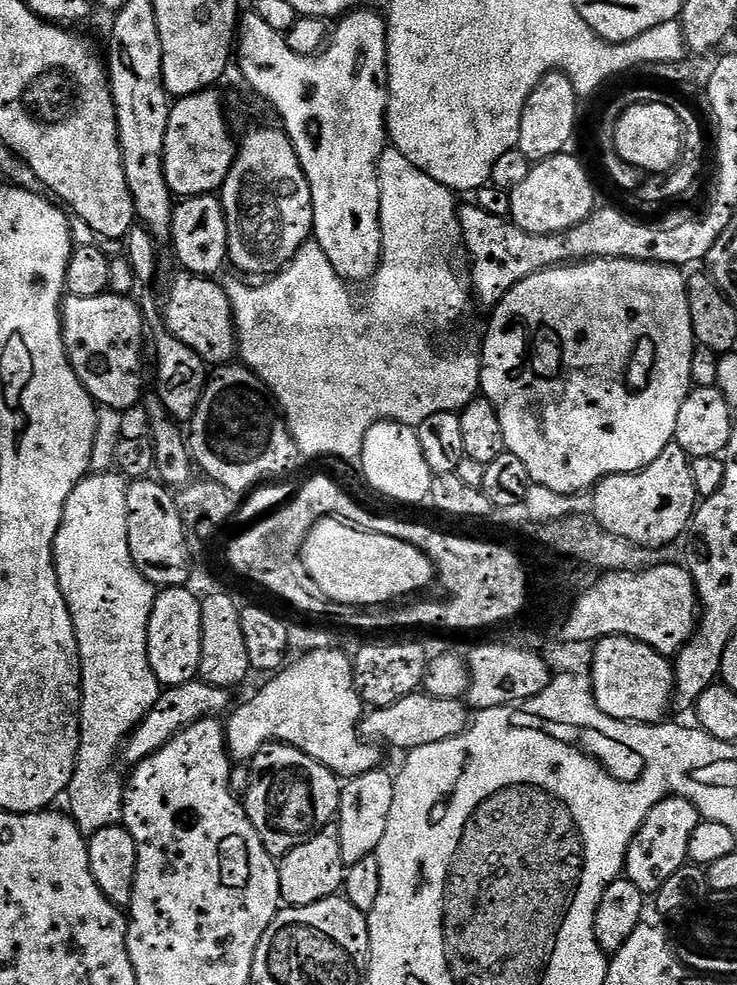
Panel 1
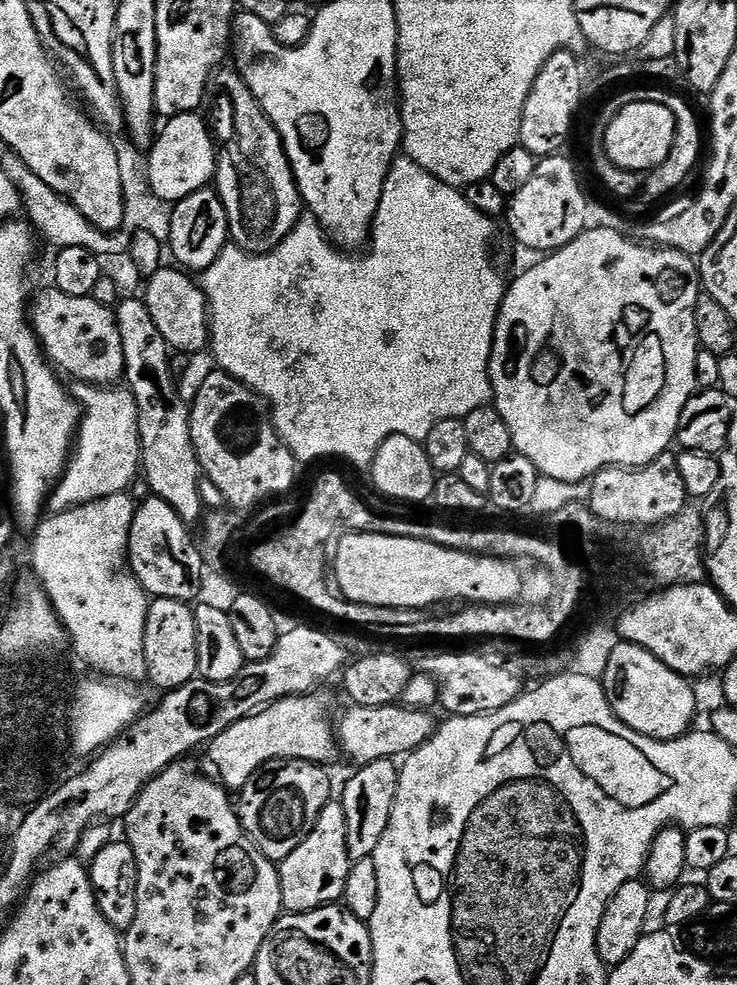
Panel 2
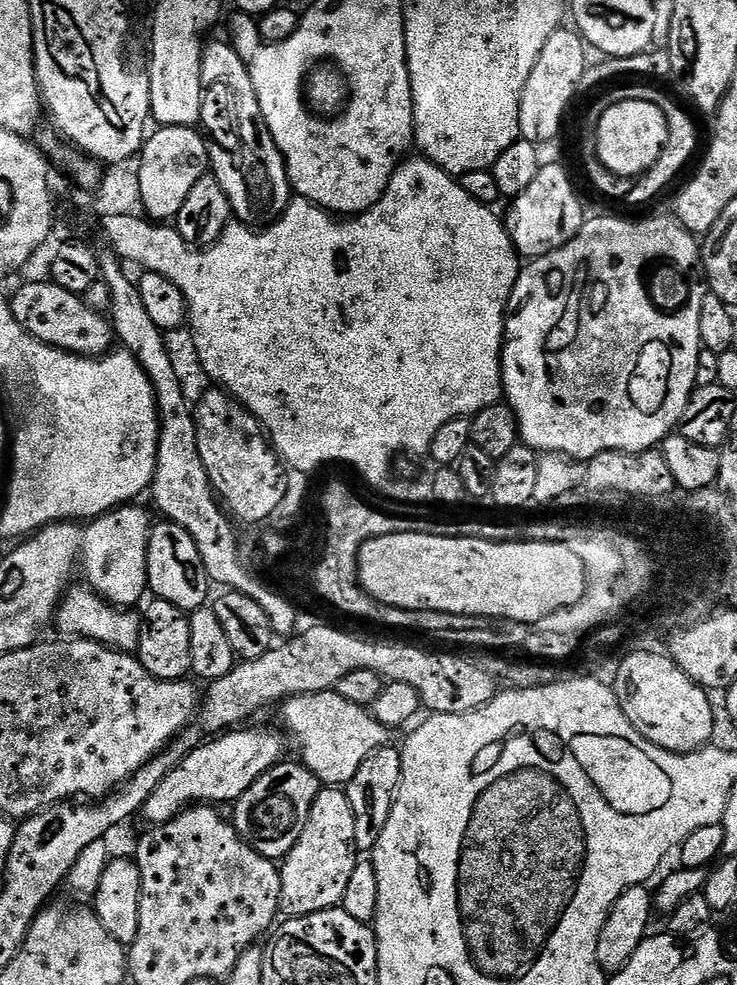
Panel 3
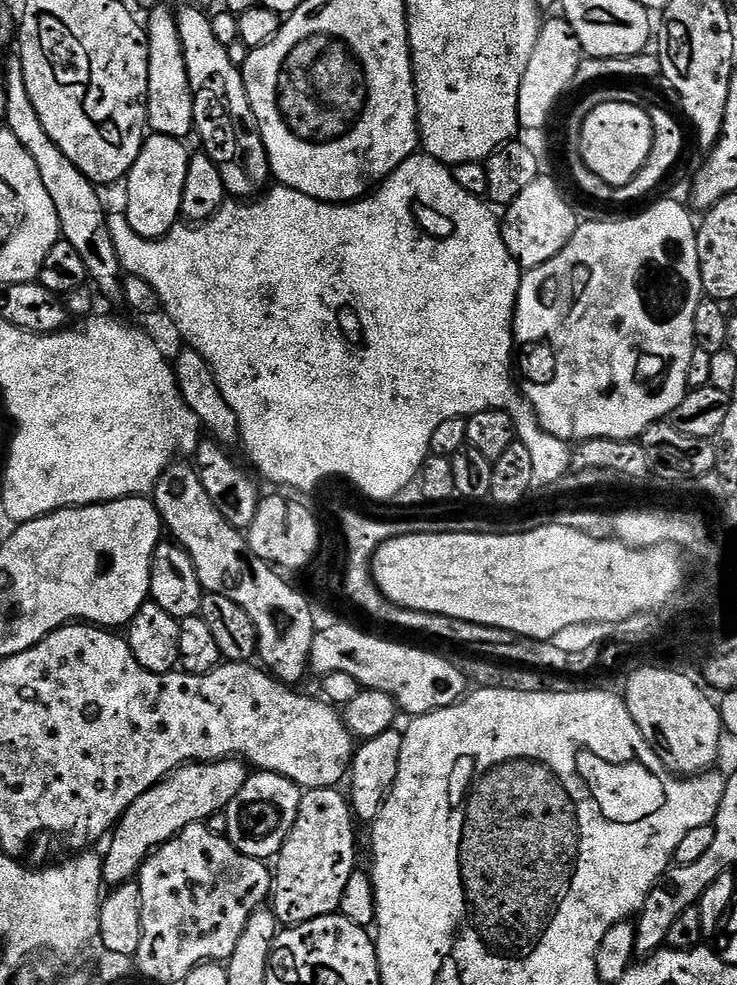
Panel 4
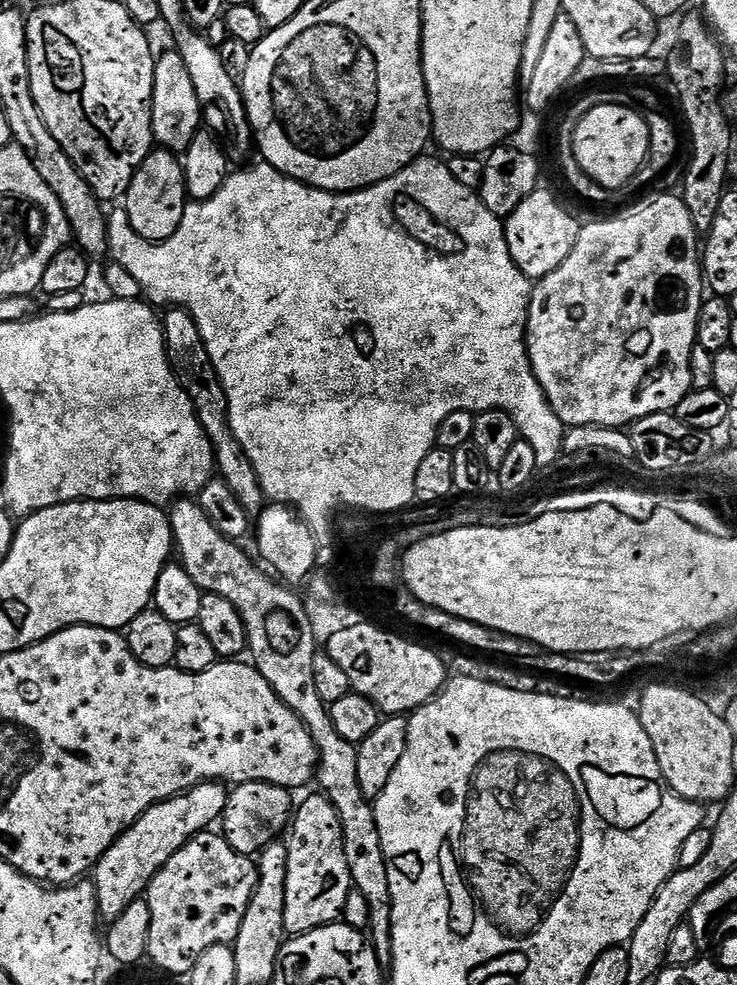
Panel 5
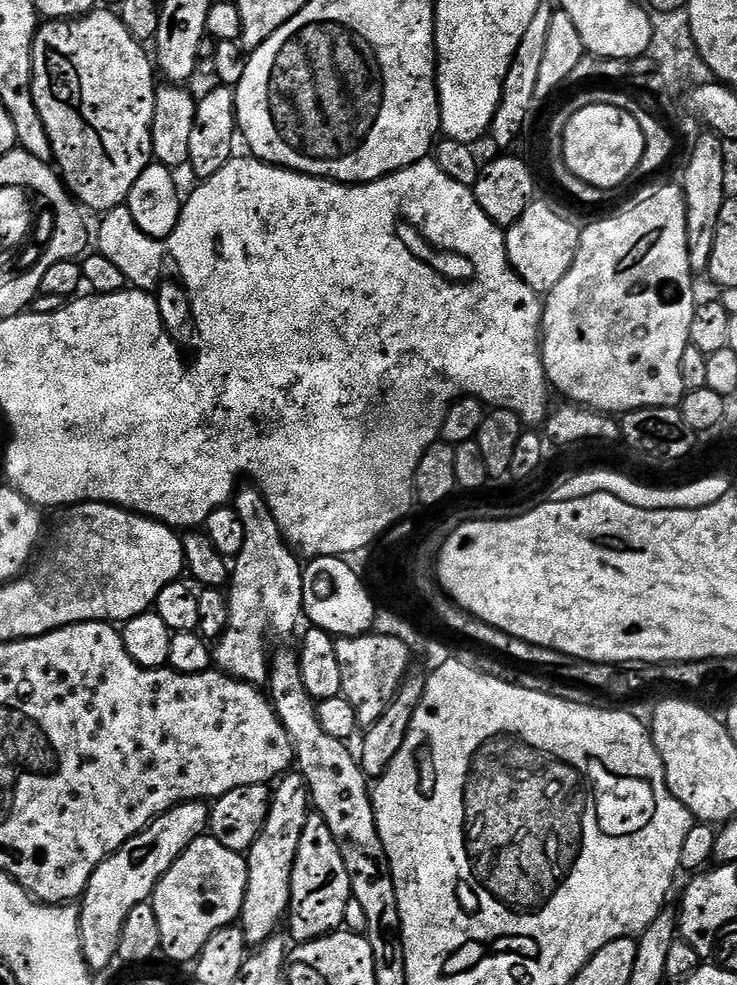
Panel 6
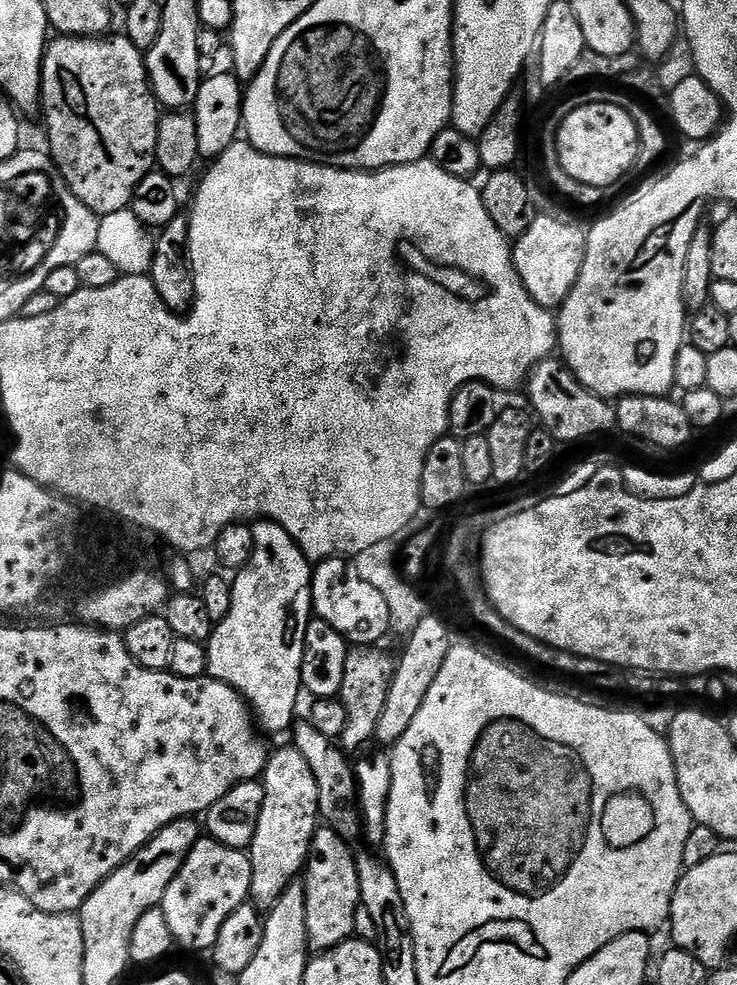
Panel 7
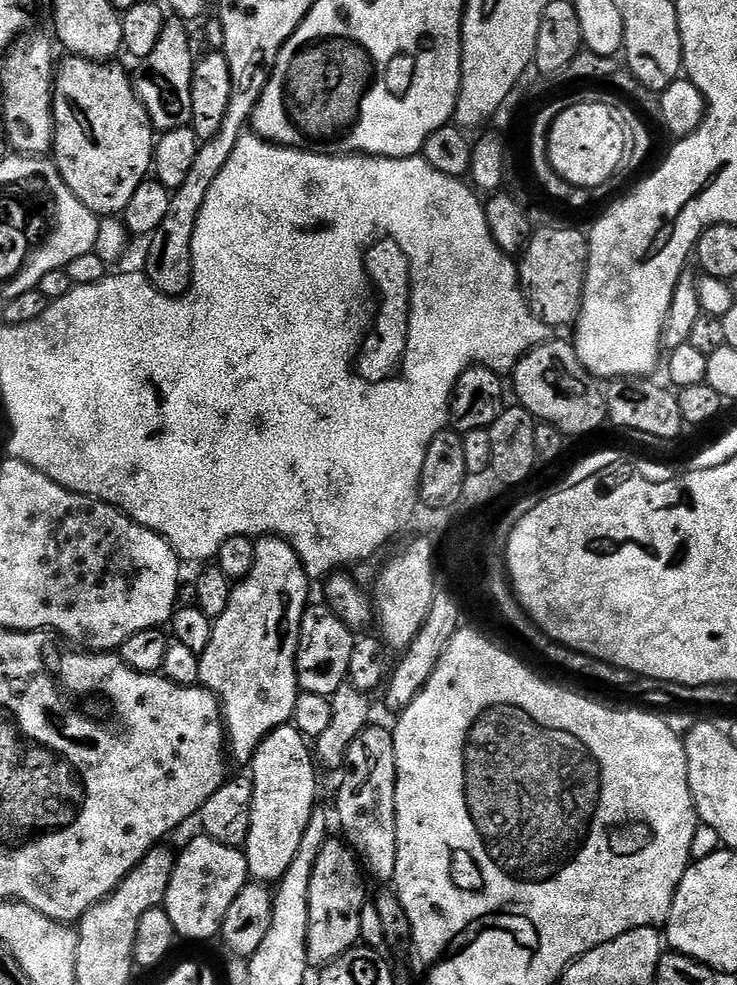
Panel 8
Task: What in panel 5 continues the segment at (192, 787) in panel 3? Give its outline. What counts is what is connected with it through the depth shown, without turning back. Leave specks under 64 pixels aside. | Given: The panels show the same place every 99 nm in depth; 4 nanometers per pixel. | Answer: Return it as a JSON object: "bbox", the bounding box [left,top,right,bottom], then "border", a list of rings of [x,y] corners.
{"bbox":[94,782,229,921],"border":[[[205,782],[194,786],[189,792],[179,792],[174,798],[158,802],[145,810],[142,818],[138,818],[138,822],[134,822],[134,826],[127,828],[110,846],[110,850],[106,850],[103,858],[96,863],[94,883],[100,916],[103,919],[106,918],[105,921],[114,921],[118,918],[118,914],[122,914],[122,910],[126,906],[130,906],[130,902],[141,899],[147,893],[154,874],[158,874],[158,870],[162,866],[166,866],[166,862],[170,862],[170,858],[174,854],[178,854],[178,850],[182,850],[182,846],[186,846],[186,842],[190,842],[200,832],[211,829],[212,823],[215,820],[217,823],[223,817],[228,793],[229,789],[223,783]]]}

